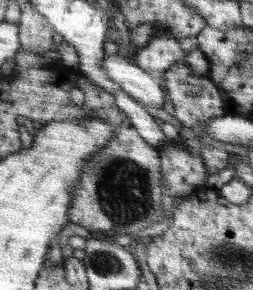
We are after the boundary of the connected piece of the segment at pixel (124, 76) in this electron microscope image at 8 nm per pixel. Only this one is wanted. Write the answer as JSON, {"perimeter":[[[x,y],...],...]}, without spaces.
{"perimeter":[[[117,54],[105,55],[101,66],[107,72],[107,76],[135,102],[150,108],[164,109],[165,93],[161,88],[161,83],[148,71]]]}

